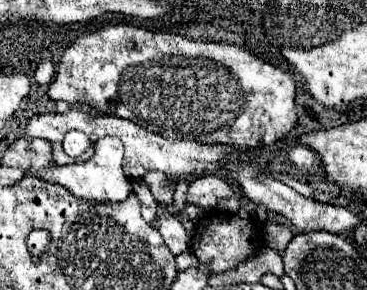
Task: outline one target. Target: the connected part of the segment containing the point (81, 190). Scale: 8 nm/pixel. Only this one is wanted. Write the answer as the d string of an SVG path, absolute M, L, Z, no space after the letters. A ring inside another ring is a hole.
M103 137L95 143L95 155L85 161L85 163L73 163L73 165L63 165L63 167L49 167L43 171L31 169L29 173L37 179L43 179L47 183L57 183L63 185L71 195L81 197L81 199L91 199L91 201L123 201L127 199L127 193L131 193L131 183L121 171L121 161L123 161L123 143L119 137Z

